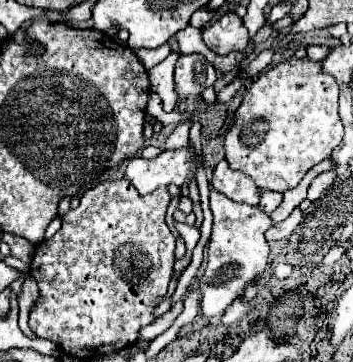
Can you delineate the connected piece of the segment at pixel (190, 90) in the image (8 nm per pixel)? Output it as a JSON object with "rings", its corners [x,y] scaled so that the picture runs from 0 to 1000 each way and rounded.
{"rings":[[[561,146],[510,152],[493,196],[493,251],[510,268],[567,268],[567,257],[601,240],[612,224],[612,191]]]}

